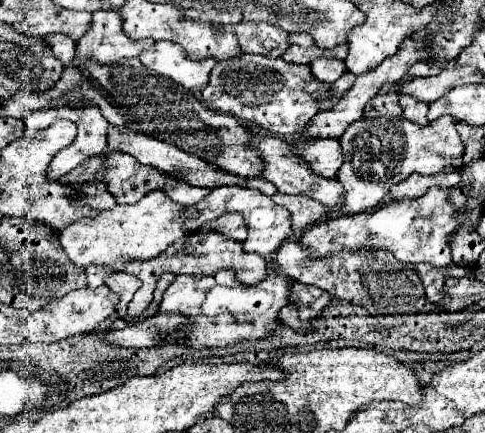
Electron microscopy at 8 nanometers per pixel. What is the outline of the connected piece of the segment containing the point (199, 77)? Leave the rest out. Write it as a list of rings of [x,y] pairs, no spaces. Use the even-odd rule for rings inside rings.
[[[156,41],[156,43],[152,45],[152,49],[148,49],[148,51],[146,51],[144,55],[140,55],[138,59],[140,59],[140,63],[142,63],[144,67],[152,69],[152,71],[158,73],[158,75],[170,77],[172,81],[176,81],[178,85],[182,85],[182,87],[186,87],[186,89],[190,89],[190,91],[194,91],[194,93],[202,91],[202,89],[208,85],[208,75],[210,75],[212,67],[216,65],[212,59],[206,59],[206,61],[202,61],[202,63],[192,61],[192,59],[186,55],[186,51],[184,51],[178,43],[172,43],[172,41]]]

